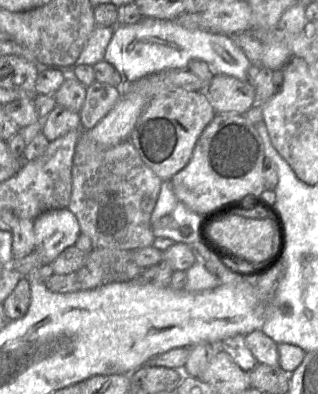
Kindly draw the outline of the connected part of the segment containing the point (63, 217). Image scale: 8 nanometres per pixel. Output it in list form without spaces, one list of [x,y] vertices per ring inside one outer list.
[[[68,208],[43,212],[33,221],[35,251],[41,255],[42,265],[51,264],[66,248],[73,246],[80,235],[80,226],[76,216]]]

